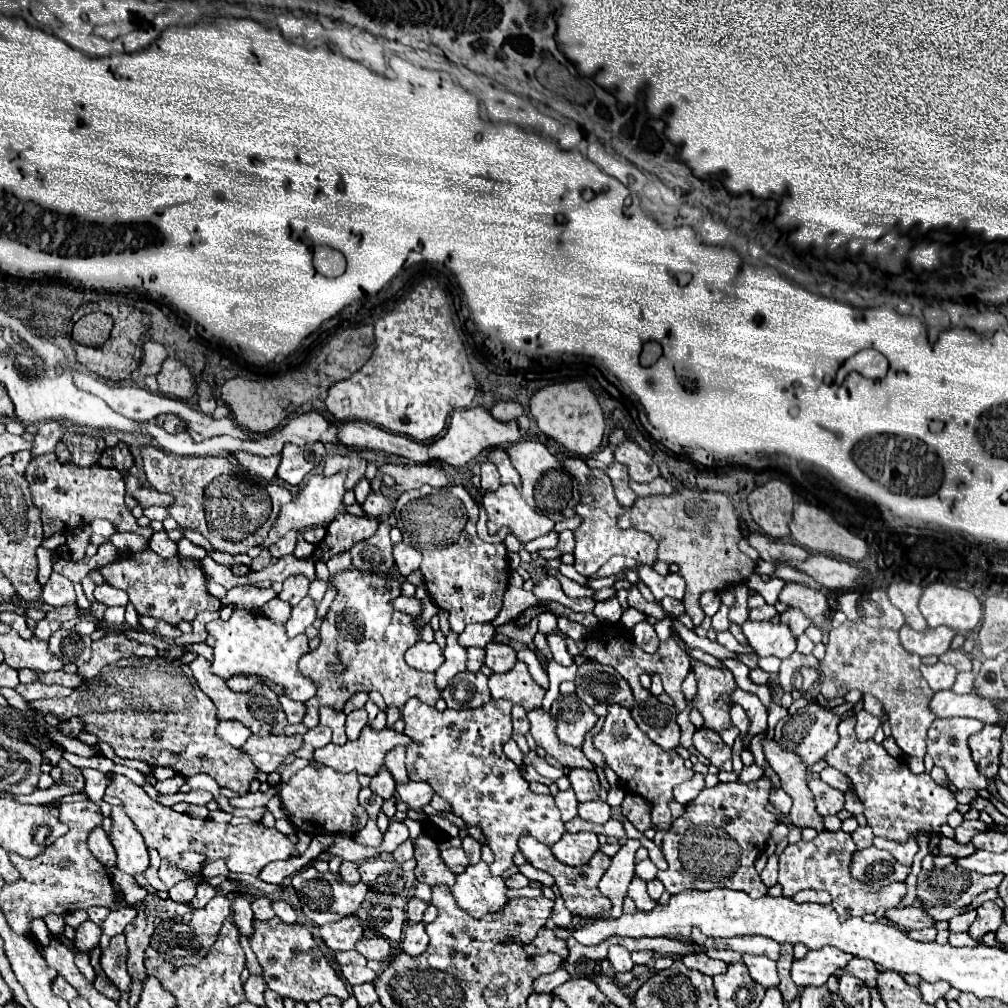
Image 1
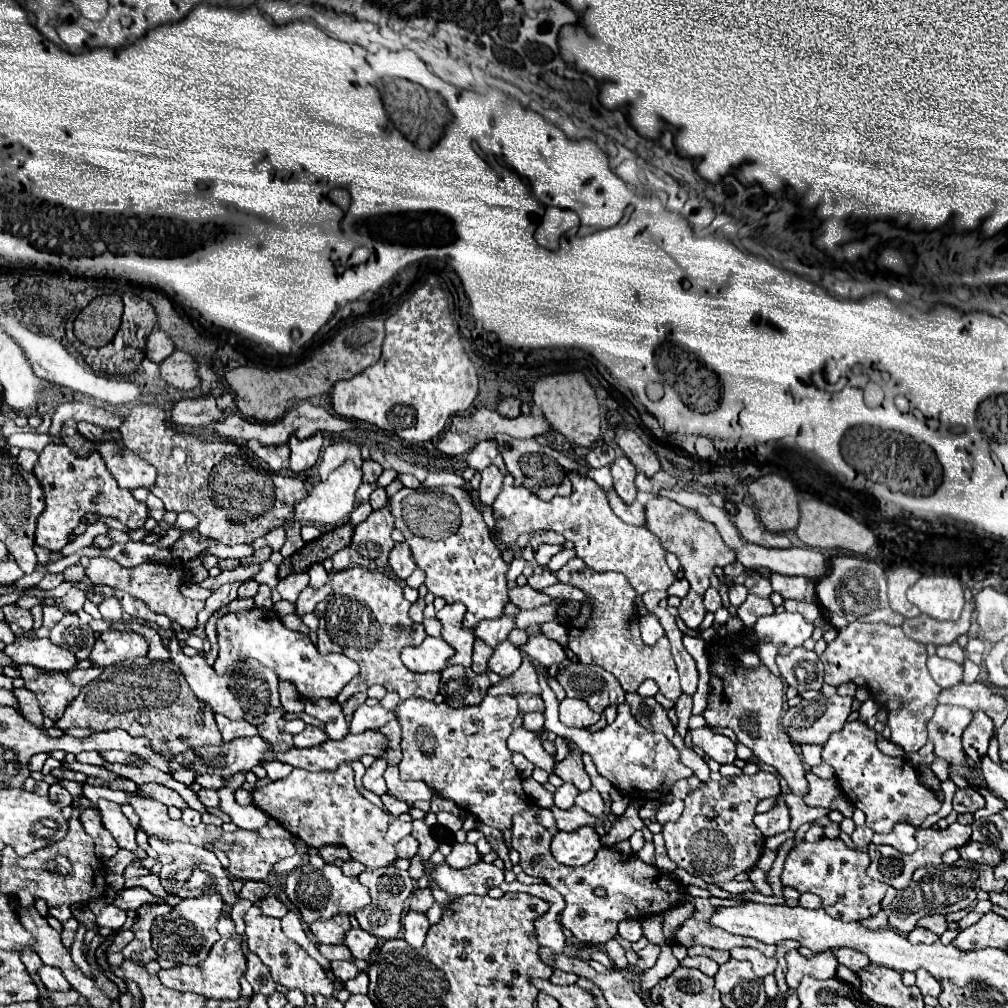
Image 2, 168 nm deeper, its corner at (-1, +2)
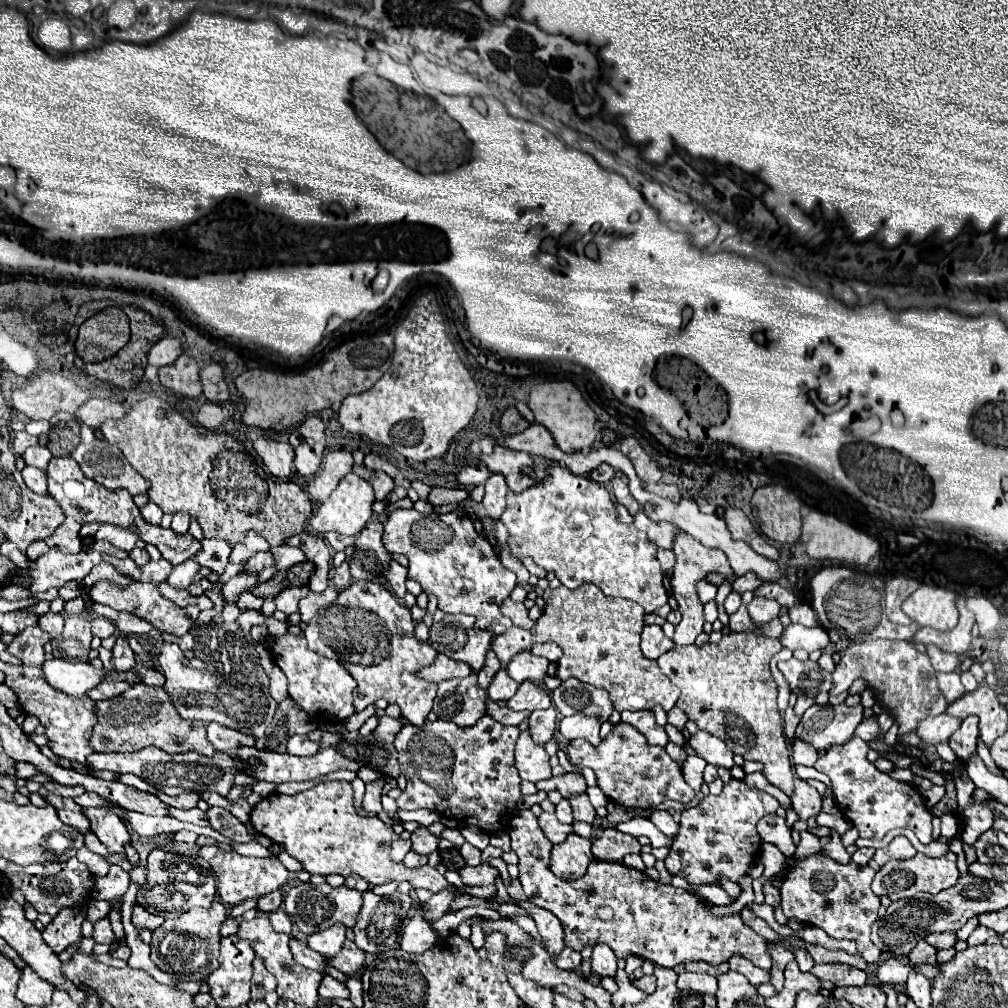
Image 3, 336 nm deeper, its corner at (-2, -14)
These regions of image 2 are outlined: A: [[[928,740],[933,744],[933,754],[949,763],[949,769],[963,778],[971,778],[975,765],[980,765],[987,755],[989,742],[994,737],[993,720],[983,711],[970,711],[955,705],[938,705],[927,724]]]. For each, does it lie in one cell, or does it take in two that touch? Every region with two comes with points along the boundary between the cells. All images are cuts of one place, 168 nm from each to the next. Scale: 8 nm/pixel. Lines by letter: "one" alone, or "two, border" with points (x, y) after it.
A: two, border (973, 711), (968, 726), (961, 734), (961, 740), (966, 756), (974, 765)

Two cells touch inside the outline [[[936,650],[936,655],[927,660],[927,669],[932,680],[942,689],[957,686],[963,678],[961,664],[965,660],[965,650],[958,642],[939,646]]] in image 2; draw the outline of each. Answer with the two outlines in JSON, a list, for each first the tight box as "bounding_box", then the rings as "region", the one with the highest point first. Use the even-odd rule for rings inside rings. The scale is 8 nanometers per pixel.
[{"bounding_box":[936,642,965,664],"region":[[[958,642],[939,646],[936,650],[936,655],[939,656],[939,658],[951,660],[957,662],[957,664],[963,664],[963,660],[965,660],[965,650],[961,648]]]},{"bounding_box":[927,656,963,689],"region":[[[930,656],[927,660],[927,669],[929,670],[932,680],[942,689],[951,688],[960,684],[963,678],[963,668],[961,664],[939,658],[939,656]]]}]

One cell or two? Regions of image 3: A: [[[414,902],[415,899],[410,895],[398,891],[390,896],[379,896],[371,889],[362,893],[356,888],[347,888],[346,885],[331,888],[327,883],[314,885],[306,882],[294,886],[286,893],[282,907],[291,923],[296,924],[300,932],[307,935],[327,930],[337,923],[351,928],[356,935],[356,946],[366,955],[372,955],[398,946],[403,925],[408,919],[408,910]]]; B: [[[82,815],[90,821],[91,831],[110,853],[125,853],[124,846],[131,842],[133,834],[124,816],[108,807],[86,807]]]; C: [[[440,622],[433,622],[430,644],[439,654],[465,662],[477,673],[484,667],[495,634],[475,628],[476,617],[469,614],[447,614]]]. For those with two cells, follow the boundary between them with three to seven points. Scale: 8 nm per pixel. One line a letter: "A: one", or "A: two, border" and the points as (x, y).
A: two, border (363, 893), (359, 912), (352, 928)
B: one
C: one

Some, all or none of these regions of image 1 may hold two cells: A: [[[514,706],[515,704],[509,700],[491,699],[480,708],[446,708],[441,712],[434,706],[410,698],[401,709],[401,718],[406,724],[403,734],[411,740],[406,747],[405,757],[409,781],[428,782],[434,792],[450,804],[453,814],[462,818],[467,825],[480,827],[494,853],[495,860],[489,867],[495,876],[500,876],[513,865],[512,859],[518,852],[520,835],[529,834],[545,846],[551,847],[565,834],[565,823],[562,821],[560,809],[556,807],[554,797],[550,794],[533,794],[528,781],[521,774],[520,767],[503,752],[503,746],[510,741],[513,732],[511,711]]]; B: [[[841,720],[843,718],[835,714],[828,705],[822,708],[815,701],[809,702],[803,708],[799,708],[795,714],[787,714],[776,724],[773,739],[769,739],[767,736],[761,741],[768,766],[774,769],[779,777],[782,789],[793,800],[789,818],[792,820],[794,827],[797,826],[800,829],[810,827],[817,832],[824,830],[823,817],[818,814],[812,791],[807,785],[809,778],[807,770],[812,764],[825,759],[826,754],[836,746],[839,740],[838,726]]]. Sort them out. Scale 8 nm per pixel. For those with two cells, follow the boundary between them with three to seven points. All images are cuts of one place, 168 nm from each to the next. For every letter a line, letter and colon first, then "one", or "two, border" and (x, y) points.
A: one
B: two, border (772, 740), (785, 749), (791, 750), (808, 766)

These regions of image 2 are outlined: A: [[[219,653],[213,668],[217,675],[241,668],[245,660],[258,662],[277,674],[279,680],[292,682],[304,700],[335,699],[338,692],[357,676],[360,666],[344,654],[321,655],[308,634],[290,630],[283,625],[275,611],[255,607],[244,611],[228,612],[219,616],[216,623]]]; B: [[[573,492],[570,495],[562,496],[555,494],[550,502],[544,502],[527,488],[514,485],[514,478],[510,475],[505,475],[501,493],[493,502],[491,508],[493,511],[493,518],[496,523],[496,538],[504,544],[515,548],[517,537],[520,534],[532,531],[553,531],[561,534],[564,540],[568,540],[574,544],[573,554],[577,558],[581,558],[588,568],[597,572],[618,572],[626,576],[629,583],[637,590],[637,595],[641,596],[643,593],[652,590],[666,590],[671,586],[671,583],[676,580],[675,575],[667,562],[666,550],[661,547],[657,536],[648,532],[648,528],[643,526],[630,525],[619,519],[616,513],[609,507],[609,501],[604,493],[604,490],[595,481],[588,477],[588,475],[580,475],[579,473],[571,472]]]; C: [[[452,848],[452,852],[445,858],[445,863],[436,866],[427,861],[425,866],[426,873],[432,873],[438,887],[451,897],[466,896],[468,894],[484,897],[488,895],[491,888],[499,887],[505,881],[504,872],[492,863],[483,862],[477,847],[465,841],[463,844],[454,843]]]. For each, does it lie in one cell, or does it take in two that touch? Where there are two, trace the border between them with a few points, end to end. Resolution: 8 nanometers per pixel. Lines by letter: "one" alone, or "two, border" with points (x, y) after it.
A: one
B: one
C: two, border (481, 860), (464, 868), (453, 868), (445, 863)

